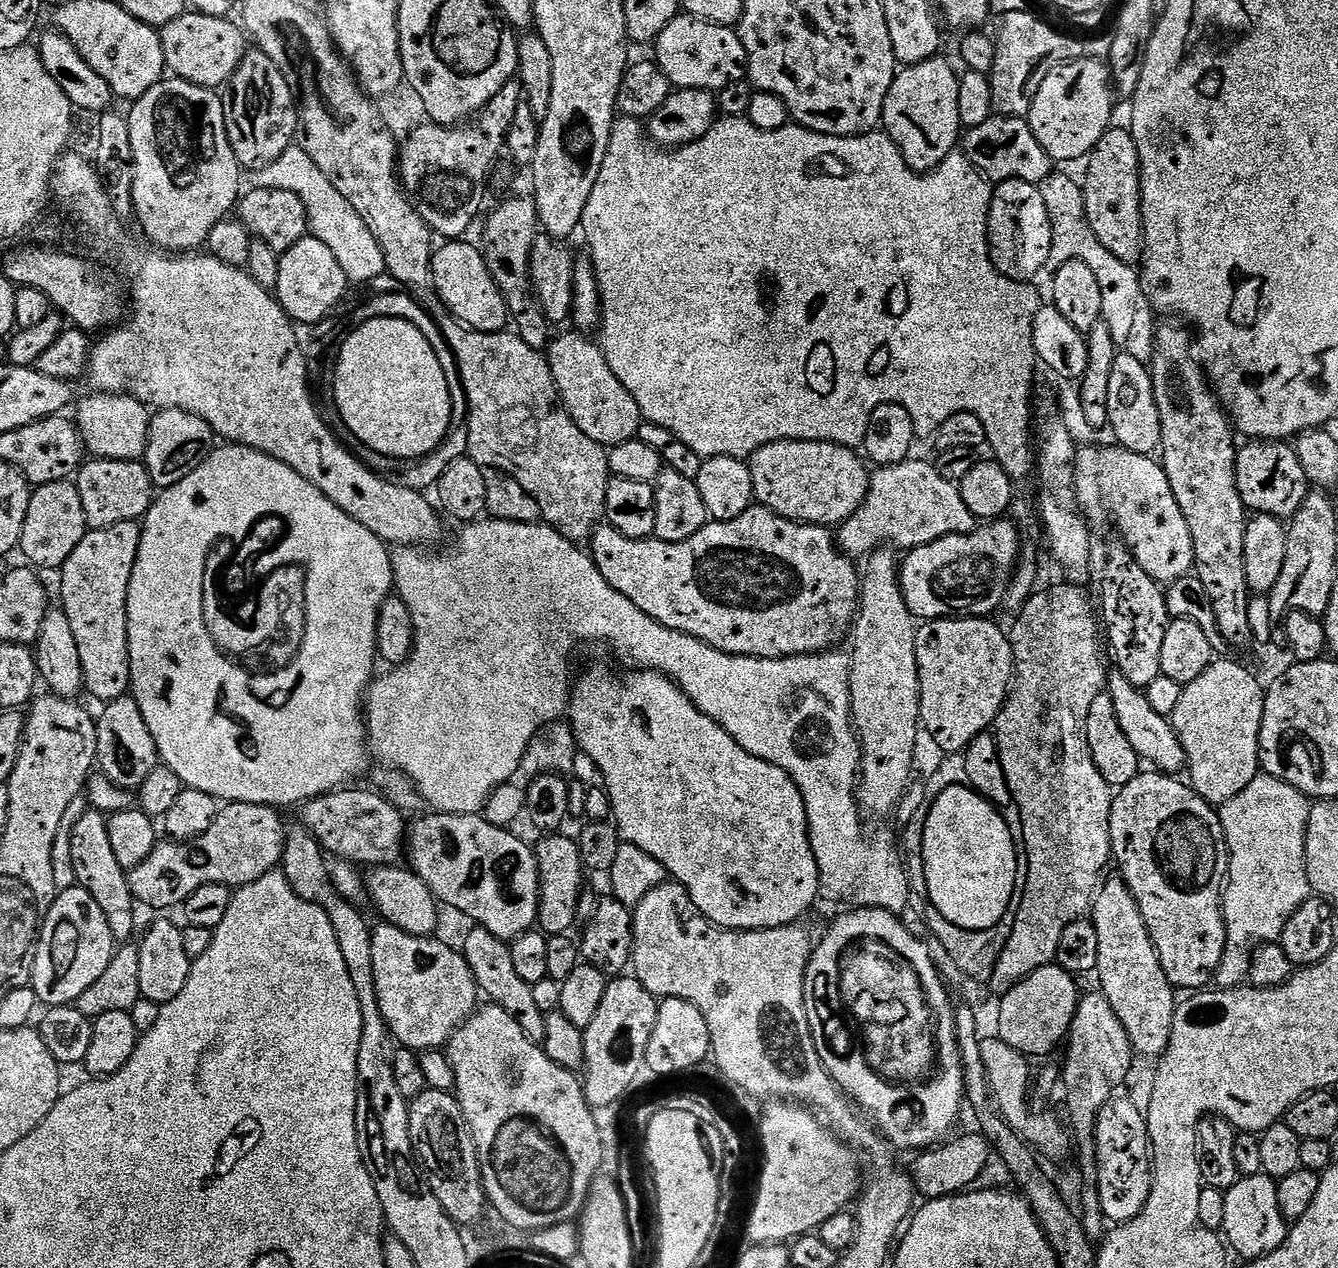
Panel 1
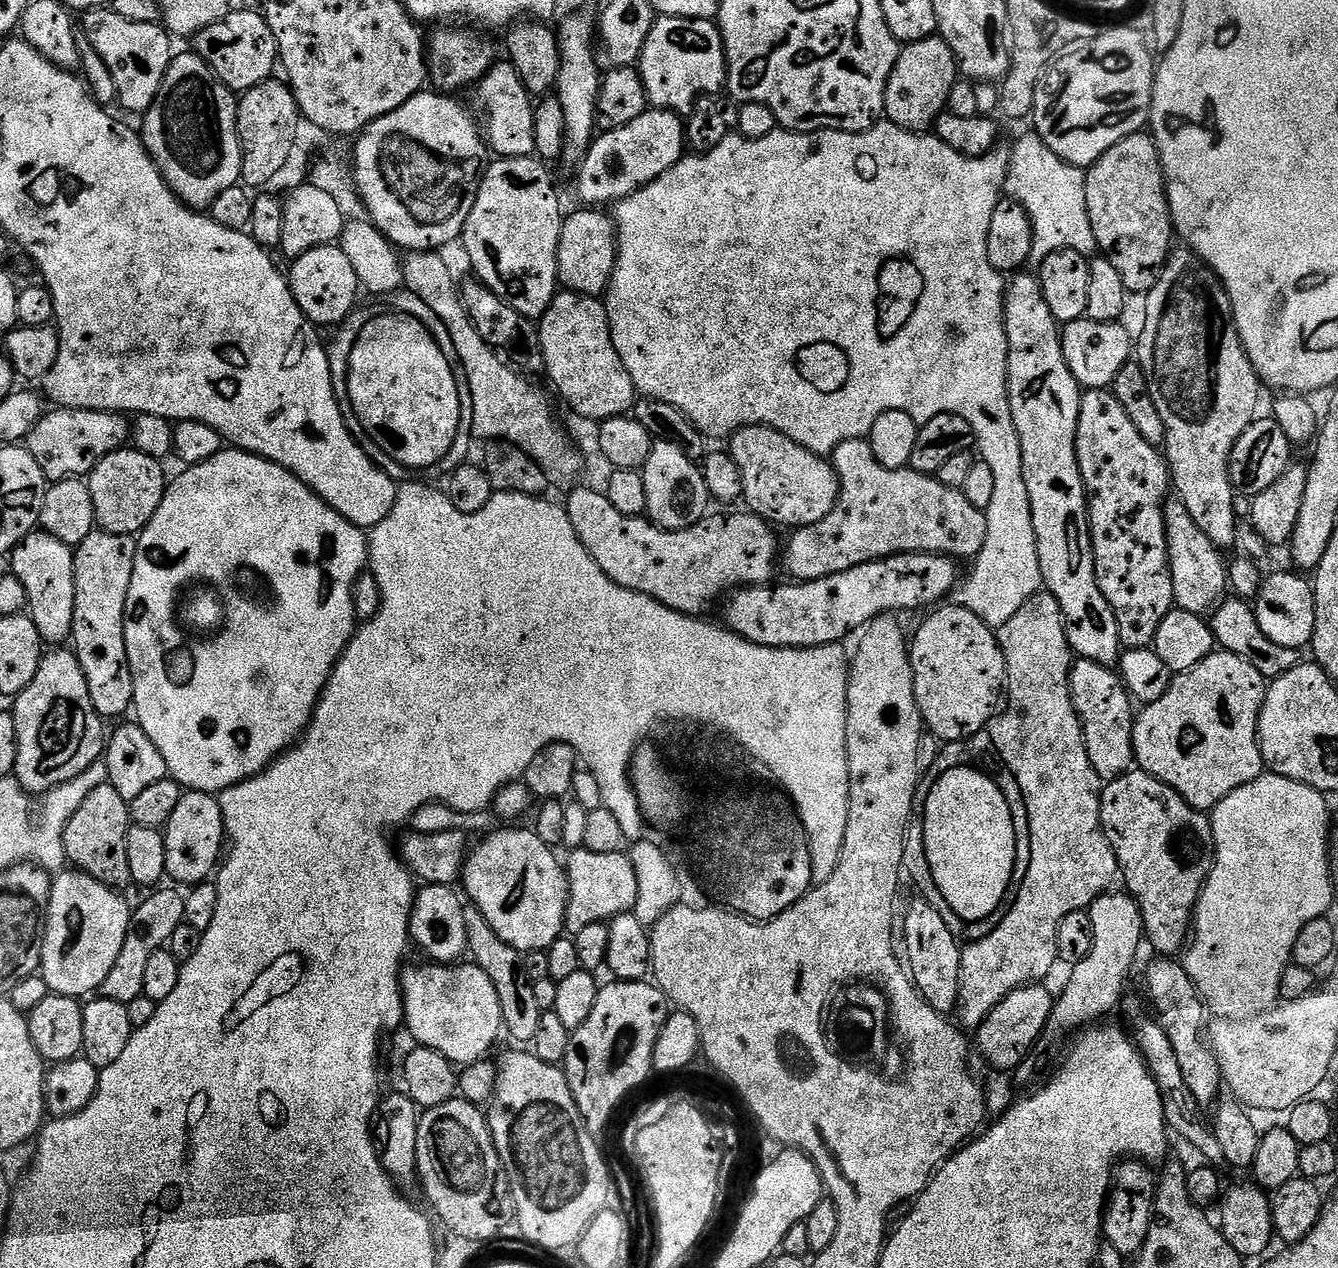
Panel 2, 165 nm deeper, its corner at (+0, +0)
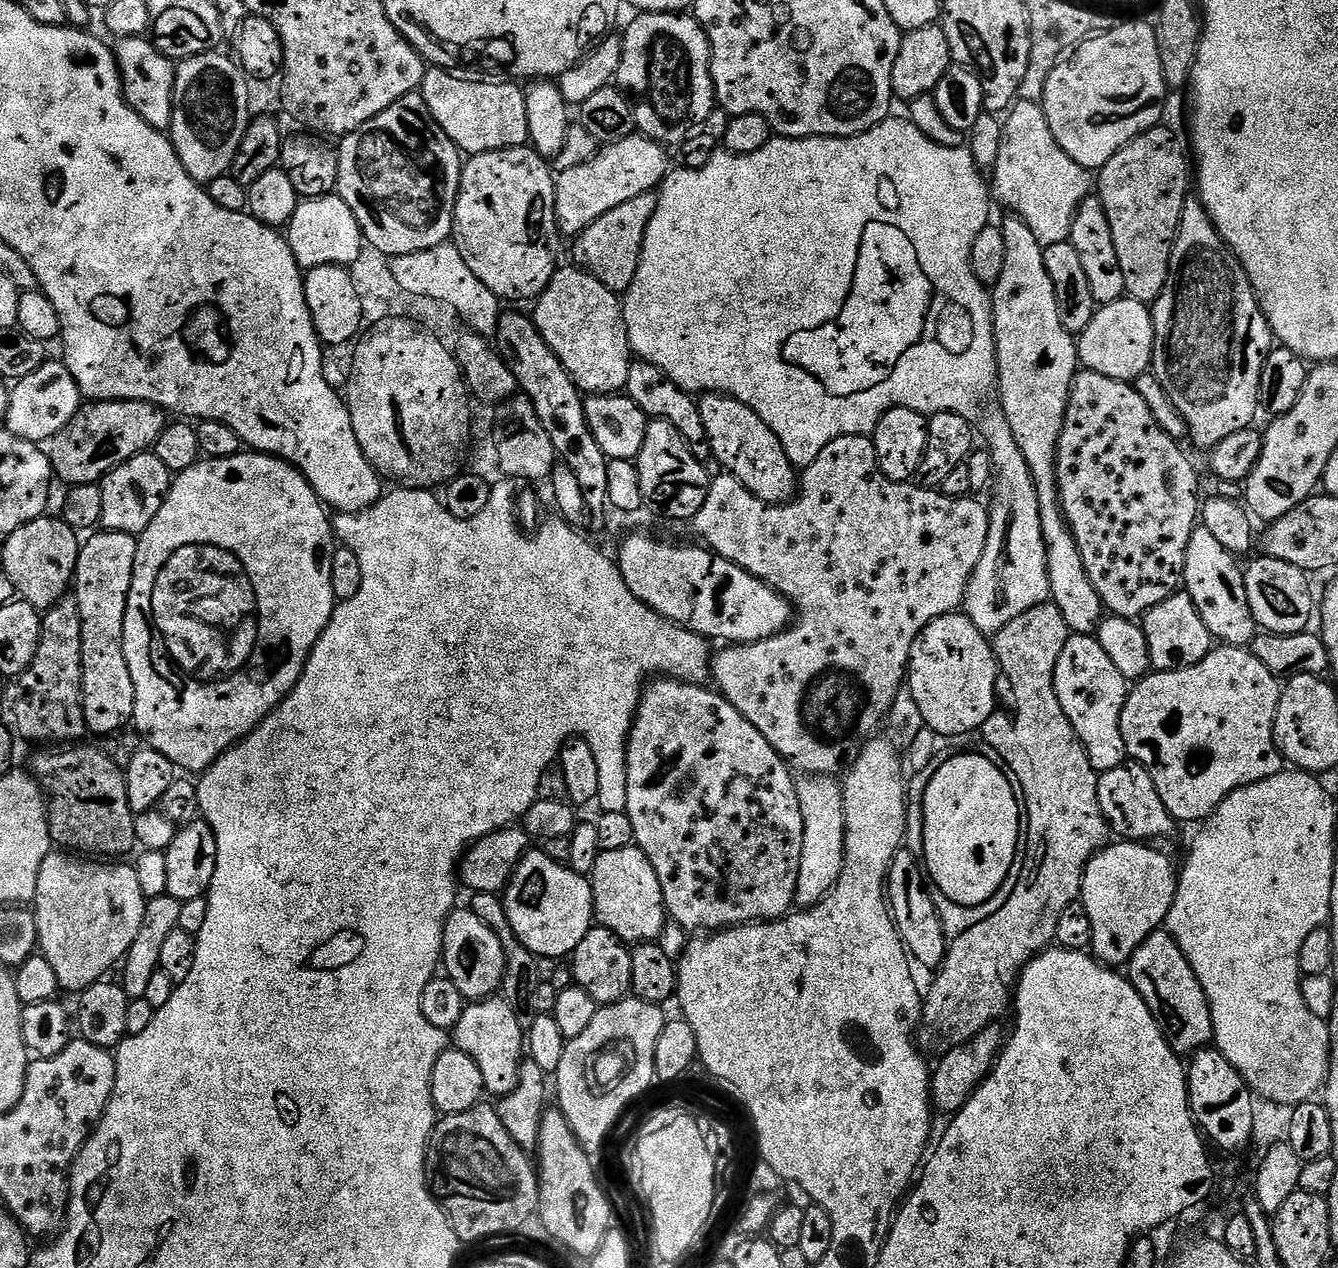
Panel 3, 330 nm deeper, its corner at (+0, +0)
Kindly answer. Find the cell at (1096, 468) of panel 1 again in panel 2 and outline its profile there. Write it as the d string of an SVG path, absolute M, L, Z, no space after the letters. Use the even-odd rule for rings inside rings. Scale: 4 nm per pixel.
M1172 498L1164 505L1164 521L1166 522L1166 534L1168 535L1168 561L1172 563L1172 581L1174 582L1174 598L1176 599L1175 607L1186 610L1187 612L1195 612L1197 614L1208 614L1215 609L1216 605L1220 603L1222 597L1229 591L1229 577L1228 567L1226 560L1220 556L1222 555L1221 549L1214 546L1214 542L1210 542L1210 538L1206 538L1206 534L1202 534L1202 529L1196 525L1194 518L1190 518L1190 510L1186 510L1184 503L1178 498Z

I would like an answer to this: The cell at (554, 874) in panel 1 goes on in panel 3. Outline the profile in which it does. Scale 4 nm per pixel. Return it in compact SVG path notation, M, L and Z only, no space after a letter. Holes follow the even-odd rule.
M641 848L601 852L590 879L594 920L599 927L618 934L629 946L659 941L670 917L664 908L658 874L654 874L654 866L650 866L650 858Z

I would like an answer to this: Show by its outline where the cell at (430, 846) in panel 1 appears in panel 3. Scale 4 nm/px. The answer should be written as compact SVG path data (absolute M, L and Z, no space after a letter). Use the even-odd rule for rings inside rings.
M529 850L524 855L502 899L506 918L510 918L518 942L536 956L549 956L554 961L559 961L560 956L571 957L578 942L582 942L594 926L591 879L579 876L567 864L554 862L554 858L542 850Z

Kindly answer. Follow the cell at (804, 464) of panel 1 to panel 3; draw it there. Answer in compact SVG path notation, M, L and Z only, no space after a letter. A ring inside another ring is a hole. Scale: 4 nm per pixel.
M705 392L699 397L702 426L706 426L713 457L721 463L727 475L738 478L750 494L767 504L782 504L792 499L798 491L798 469L786 458L778 434L742 402L721 392Z

